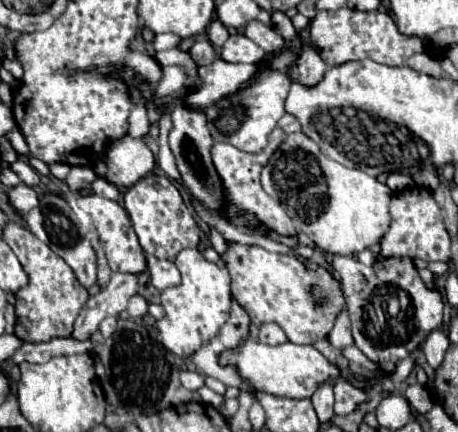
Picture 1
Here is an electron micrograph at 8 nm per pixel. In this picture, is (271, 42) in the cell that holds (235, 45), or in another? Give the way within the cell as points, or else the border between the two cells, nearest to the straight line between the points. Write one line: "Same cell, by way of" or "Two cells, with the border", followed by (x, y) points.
Two cells, with the border (242, 31), (246, 38), (260, 46), (267, 55)

